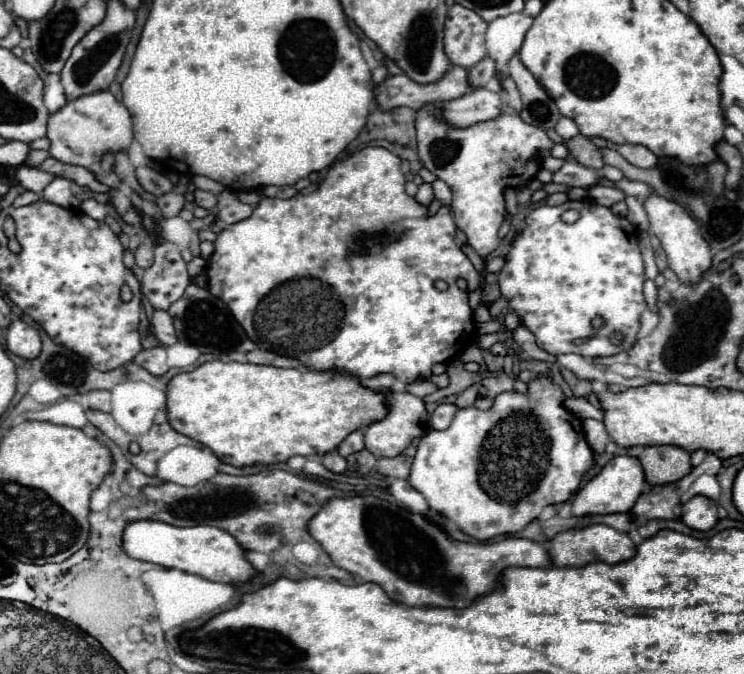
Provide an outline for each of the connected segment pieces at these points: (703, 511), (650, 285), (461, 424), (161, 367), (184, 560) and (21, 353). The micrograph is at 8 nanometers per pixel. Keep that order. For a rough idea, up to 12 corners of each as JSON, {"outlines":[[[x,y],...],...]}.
{"outlines":[[[692,497],[682,505],[682,521],[696,531],[710,531],[716,503]],[[654,281],[644,283],[644,297],[648,309],[652,313],[658,313],[656,297],[658,287]],[[560,387],[420,439],[408,483],[478,541],[568,501],[594,463]],[[164,347],[140,351],[134,361],[156,377],[168,371]],[[134,521],[124,551],[228,585],[256,573],[210,525]],[[14,321],[6,347],[18,357],[36,359],[40,333],[24,321]]]}

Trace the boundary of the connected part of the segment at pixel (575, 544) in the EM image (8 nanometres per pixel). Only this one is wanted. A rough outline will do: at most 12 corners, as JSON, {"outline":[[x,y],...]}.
{"outline":[[592,525],[548,543],[554,567],[616,565],[636,555],[626,533]]}

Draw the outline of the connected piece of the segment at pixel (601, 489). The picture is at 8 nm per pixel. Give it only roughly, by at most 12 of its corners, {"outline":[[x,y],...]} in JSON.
{"outline":[[614,457],[572,499],[572,515],[626,513],[646,485]]}

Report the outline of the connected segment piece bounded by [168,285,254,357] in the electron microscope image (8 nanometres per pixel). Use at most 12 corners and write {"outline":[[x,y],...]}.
{"outline":[[188,285],[170,307],[178,339],[220,357],[246,353],[226,303]]}

